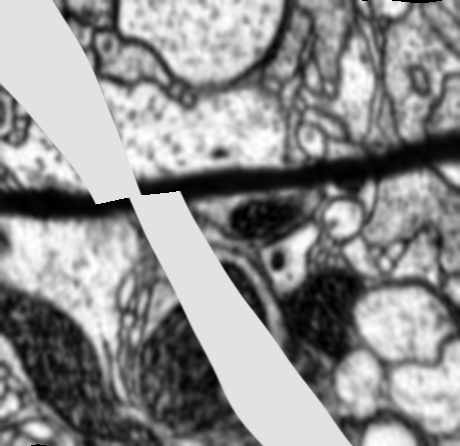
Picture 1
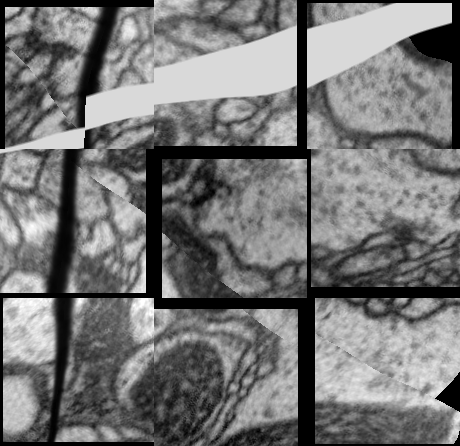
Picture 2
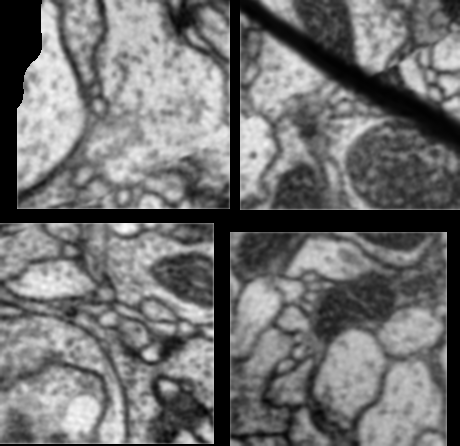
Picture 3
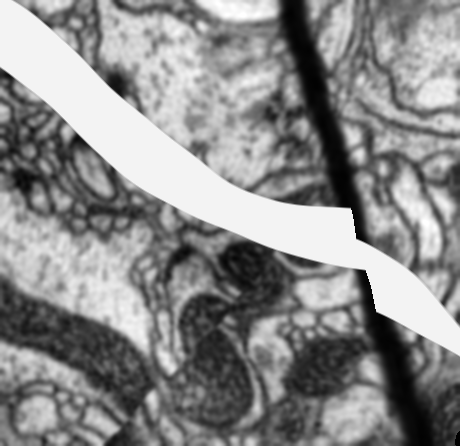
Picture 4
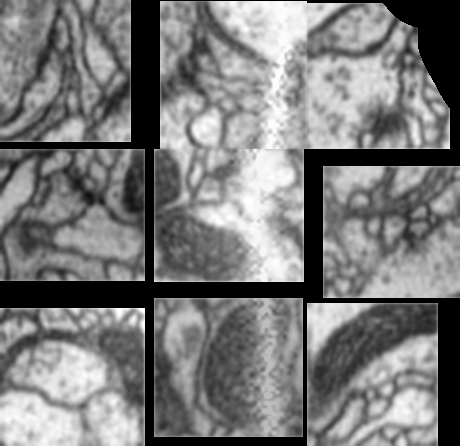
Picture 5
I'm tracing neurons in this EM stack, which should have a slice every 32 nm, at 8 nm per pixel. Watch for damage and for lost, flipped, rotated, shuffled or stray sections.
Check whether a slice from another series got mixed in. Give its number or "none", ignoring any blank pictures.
none

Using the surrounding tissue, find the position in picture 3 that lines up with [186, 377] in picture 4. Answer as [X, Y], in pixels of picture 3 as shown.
[418, 148]

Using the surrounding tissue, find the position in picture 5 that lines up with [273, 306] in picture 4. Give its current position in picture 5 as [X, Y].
[175, 265]

